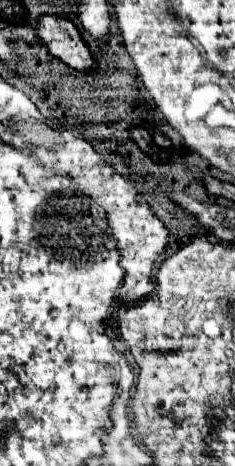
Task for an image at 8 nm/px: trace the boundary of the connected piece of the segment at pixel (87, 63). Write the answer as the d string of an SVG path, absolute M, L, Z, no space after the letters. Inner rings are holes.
M42 16L36 34L50 50L50 54L60 58L70 68L78 72L88 72L96 68L94 56L90 54L78 28L70 20L58 16Z

